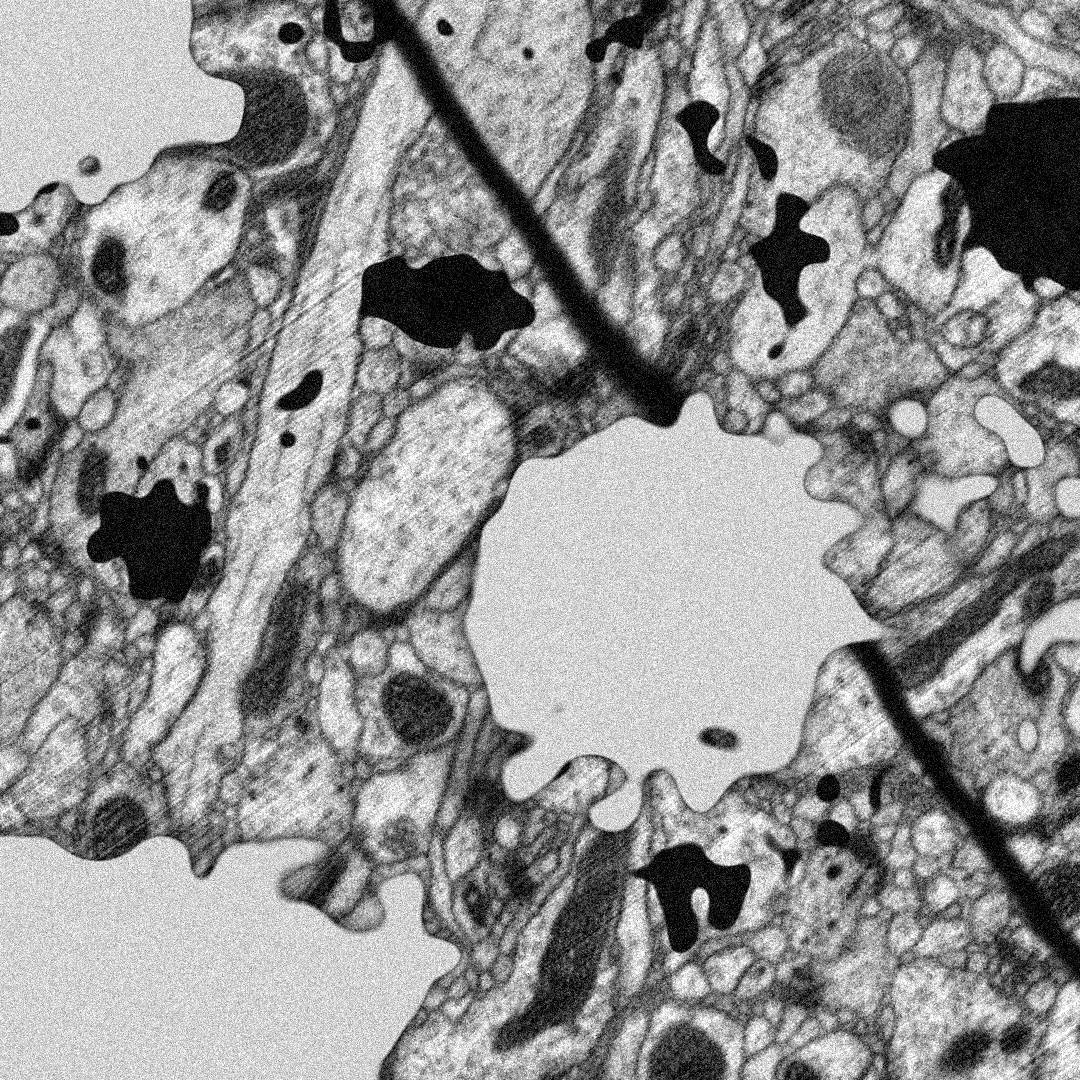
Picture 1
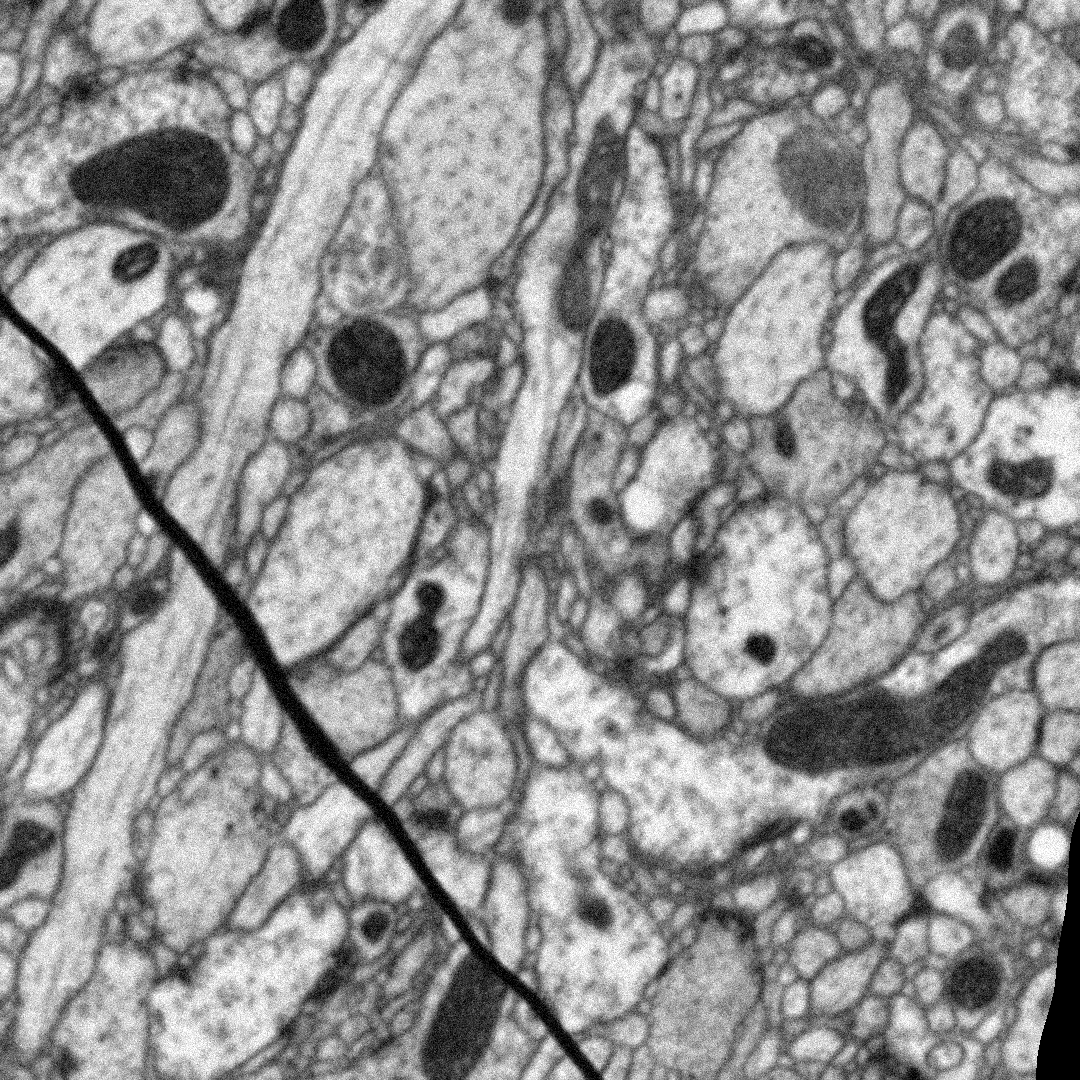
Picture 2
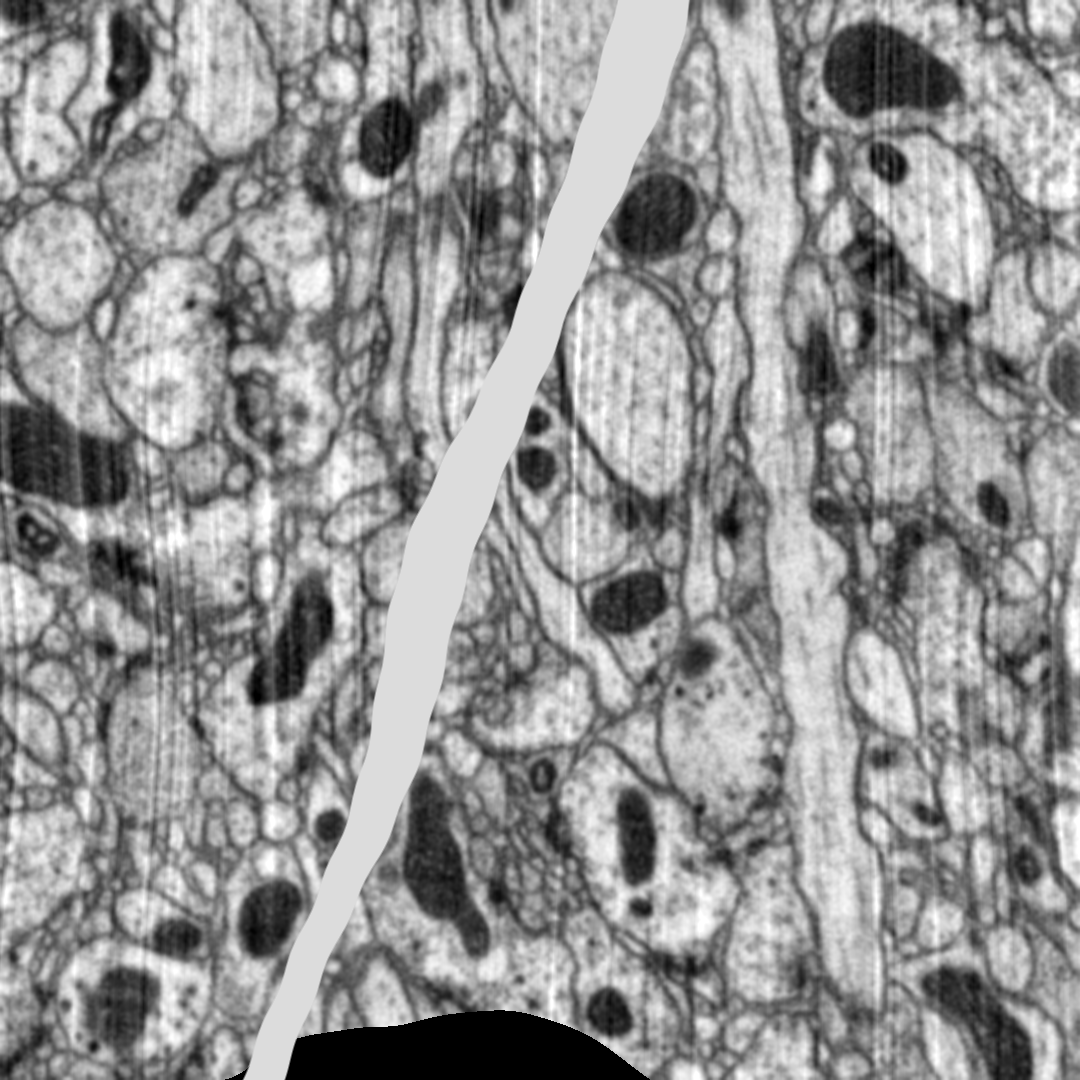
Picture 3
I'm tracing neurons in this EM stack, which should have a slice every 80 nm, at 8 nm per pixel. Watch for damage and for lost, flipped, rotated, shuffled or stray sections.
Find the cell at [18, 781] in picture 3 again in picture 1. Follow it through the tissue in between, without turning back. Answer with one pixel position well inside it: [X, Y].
[942, 937]

